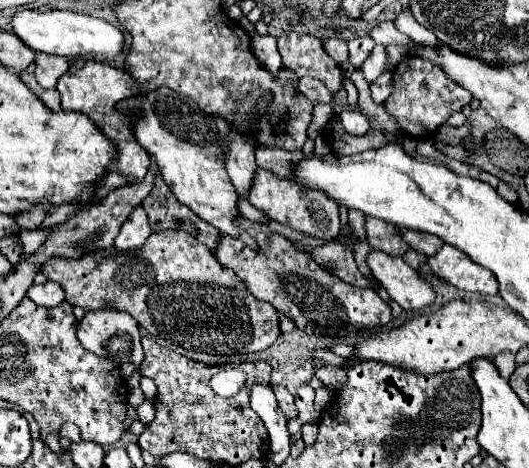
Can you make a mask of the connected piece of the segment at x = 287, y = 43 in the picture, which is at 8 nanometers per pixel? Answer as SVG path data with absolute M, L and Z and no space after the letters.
M287 32L277 38L279 54L283 56L283 66L297 72L299 76L313 76L321 80L333 94L341 88L341 68L323 50L323 42L315 36Z

